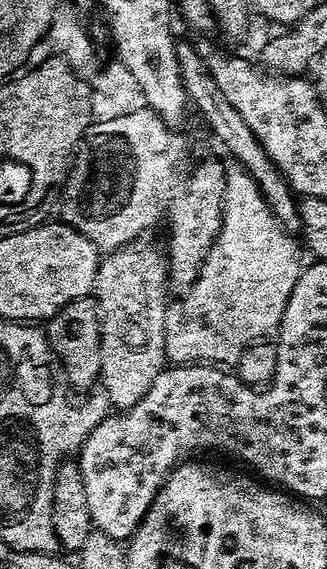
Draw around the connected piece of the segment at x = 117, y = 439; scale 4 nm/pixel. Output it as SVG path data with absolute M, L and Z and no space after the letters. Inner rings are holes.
M210 363L166 367L135 406L121 415L114 415L118 417L103 417L99 425L88 434L80 448L82 458L77 458L76 464L83 473L88 508L95 528L121 542L133 537L156 499L158 490L171 471L187 456L186 449L214 451L214 429L222 429L222 425L226 425L230 433L242 433L242 429L234 429L230 421L238 421L238 425L242 425L242 421L256 421L246 417L246 413L250 413L250 397L258 397L261 388L245 385L233 372L225 371L225 368Z

